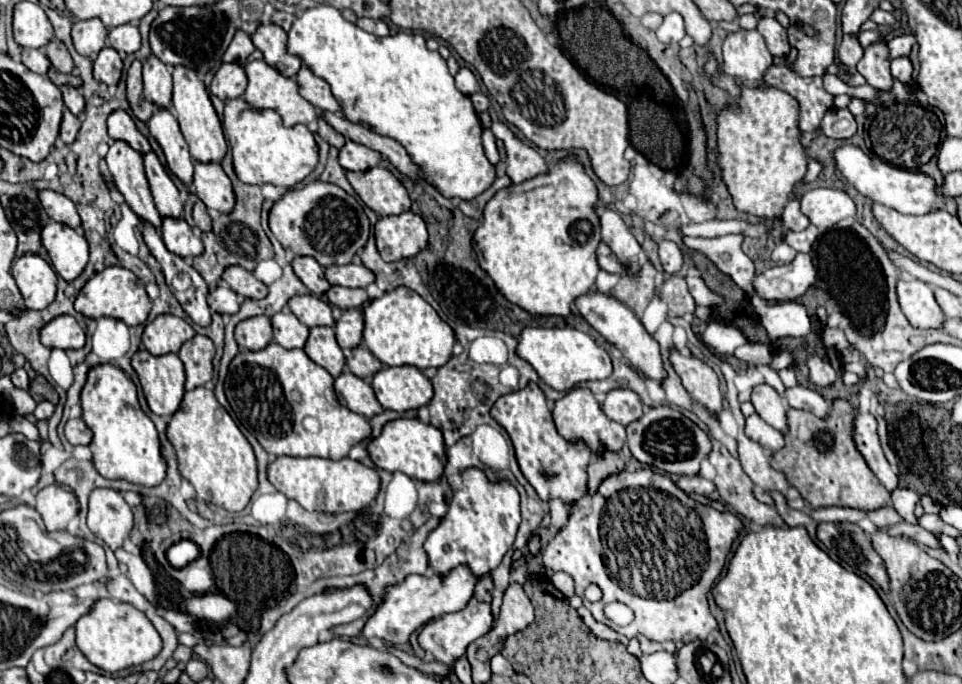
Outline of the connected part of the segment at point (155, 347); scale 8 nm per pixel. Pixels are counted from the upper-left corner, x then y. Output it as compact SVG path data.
M159 315L151 321L143 331L143 347L151 355L167 355L177 353L179 347L195 337L195 329L181 317L175 315Z

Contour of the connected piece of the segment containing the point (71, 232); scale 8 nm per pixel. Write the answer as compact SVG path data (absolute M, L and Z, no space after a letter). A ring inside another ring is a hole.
M49 221L41 231L41 241L51 257L51 265L65 281L73 281L85 269L89 259L87 241L73 227Z

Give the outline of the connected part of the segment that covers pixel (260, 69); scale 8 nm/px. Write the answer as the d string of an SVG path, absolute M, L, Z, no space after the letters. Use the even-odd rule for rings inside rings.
M265 61L247 63L245 73L247 73L247 79L249 79L249 85L247 85L247 91L245 91L245 101L251 107L255 107L255 109L275 109L283 117L285 127L293 127L297 123L307 125L307 123L317 119L317 109L299 95L299 85L297 85L295 79L283 77L275 67L267 65Z

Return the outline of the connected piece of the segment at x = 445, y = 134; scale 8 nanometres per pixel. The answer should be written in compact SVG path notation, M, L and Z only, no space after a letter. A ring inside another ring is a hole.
M319 5L307 9L301 17L295 19L289 35L287 49L291 55L297 55L311 71L323 77L341 105L345 119L357 125L365 125L379 135L397 139L411 159L423 169L425 175L431 175L433 185L445 197L473 199L495 181L495 165L489 163L481 145L481 123L473 109L471 99L455 87L455 79L447 69L445 59L437 51L425 47L425 37L419 33L399 31L395 35L377 37L359 29L357 25L345 21L341 13L329 5Z

